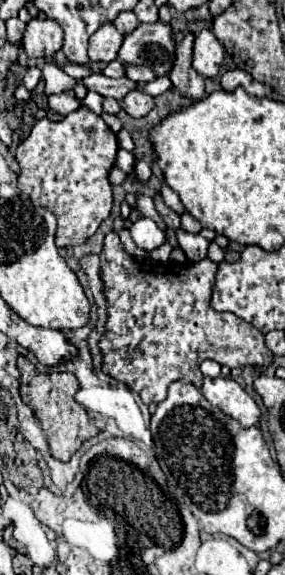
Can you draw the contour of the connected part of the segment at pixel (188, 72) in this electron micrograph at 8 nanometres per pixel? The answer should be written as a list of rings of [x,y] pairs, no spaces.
[[[189,33],[183,39],[183,43],[177,45],[177,59],[169,79],[183,97],[199,101],[205,95],[205,87],[203,87],[203,77],[191,65],[191,53],[193,53],[191,49],[193,49],[193,35]]]

